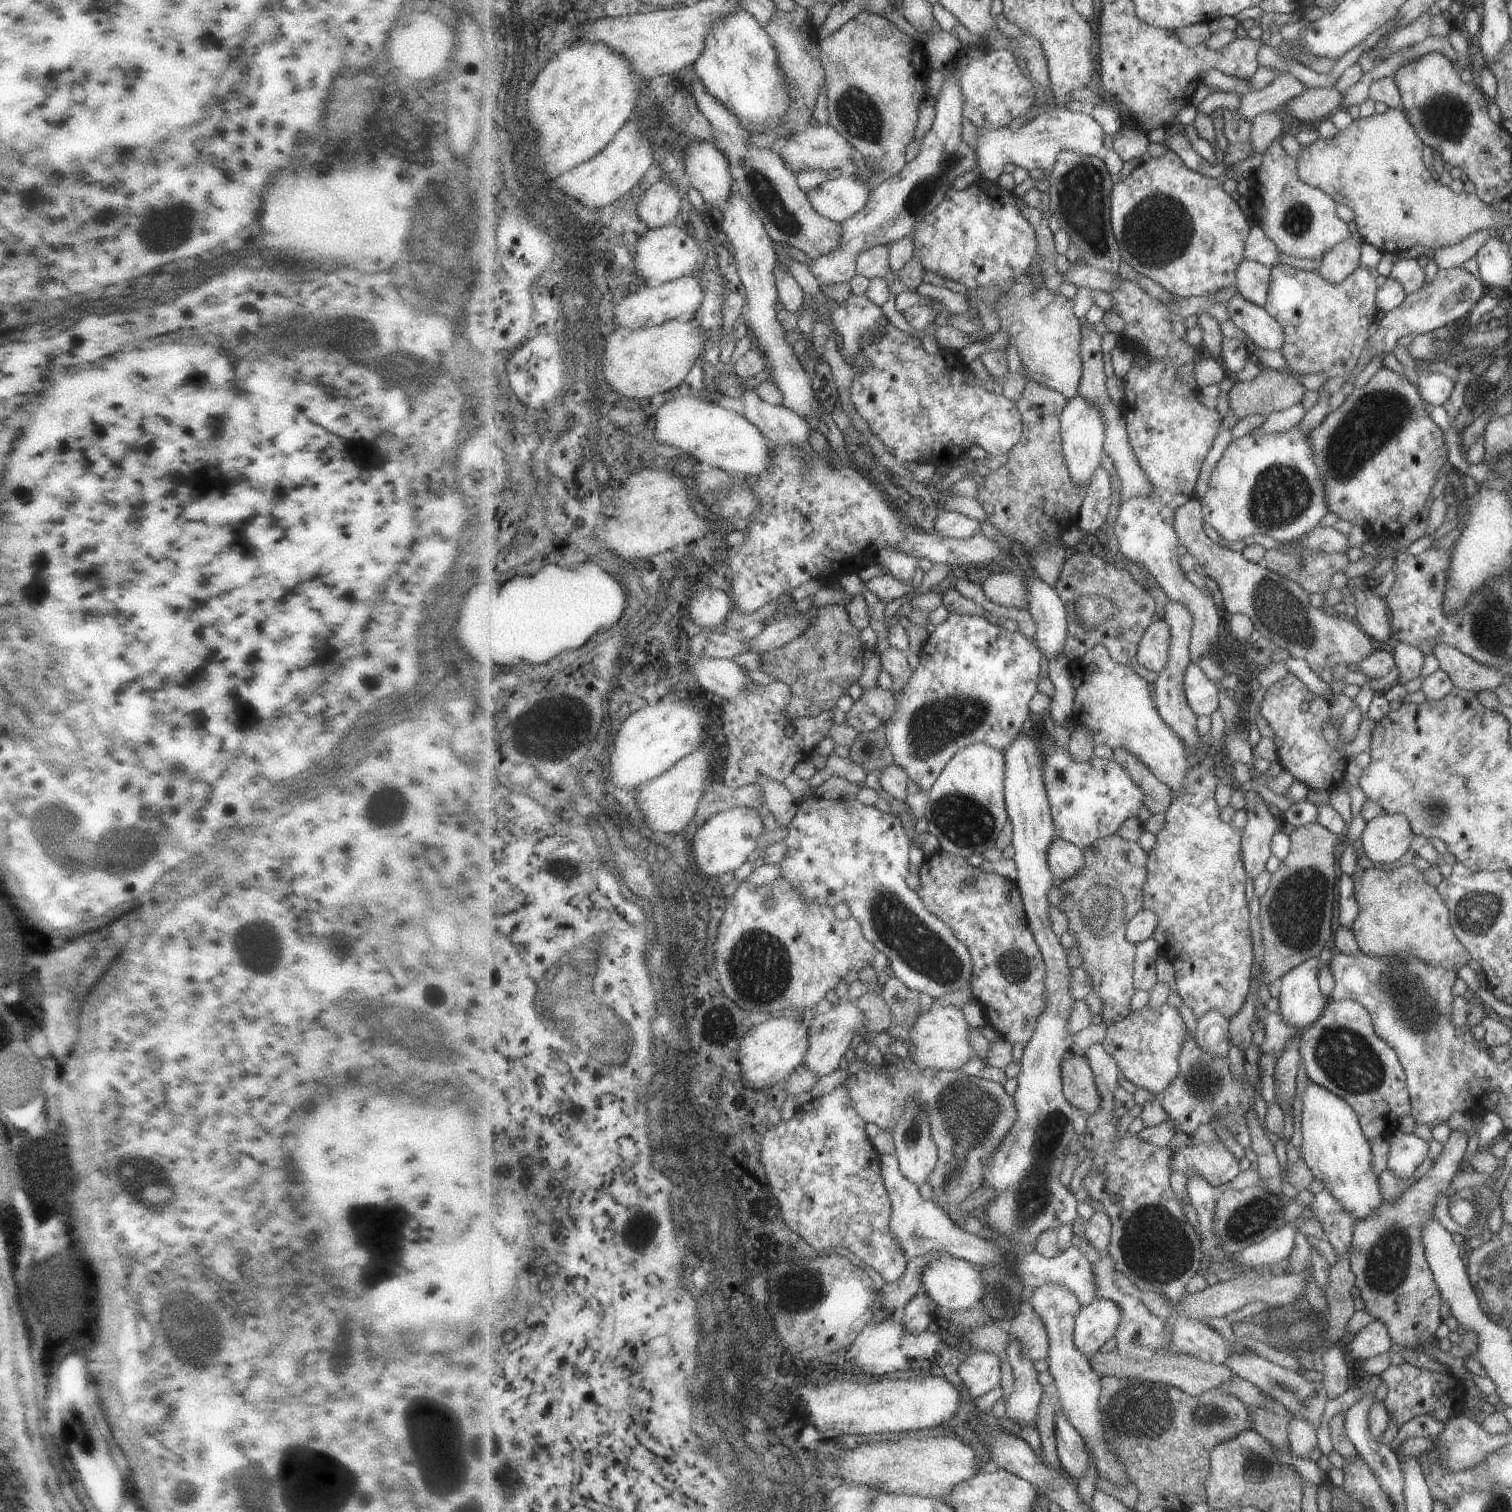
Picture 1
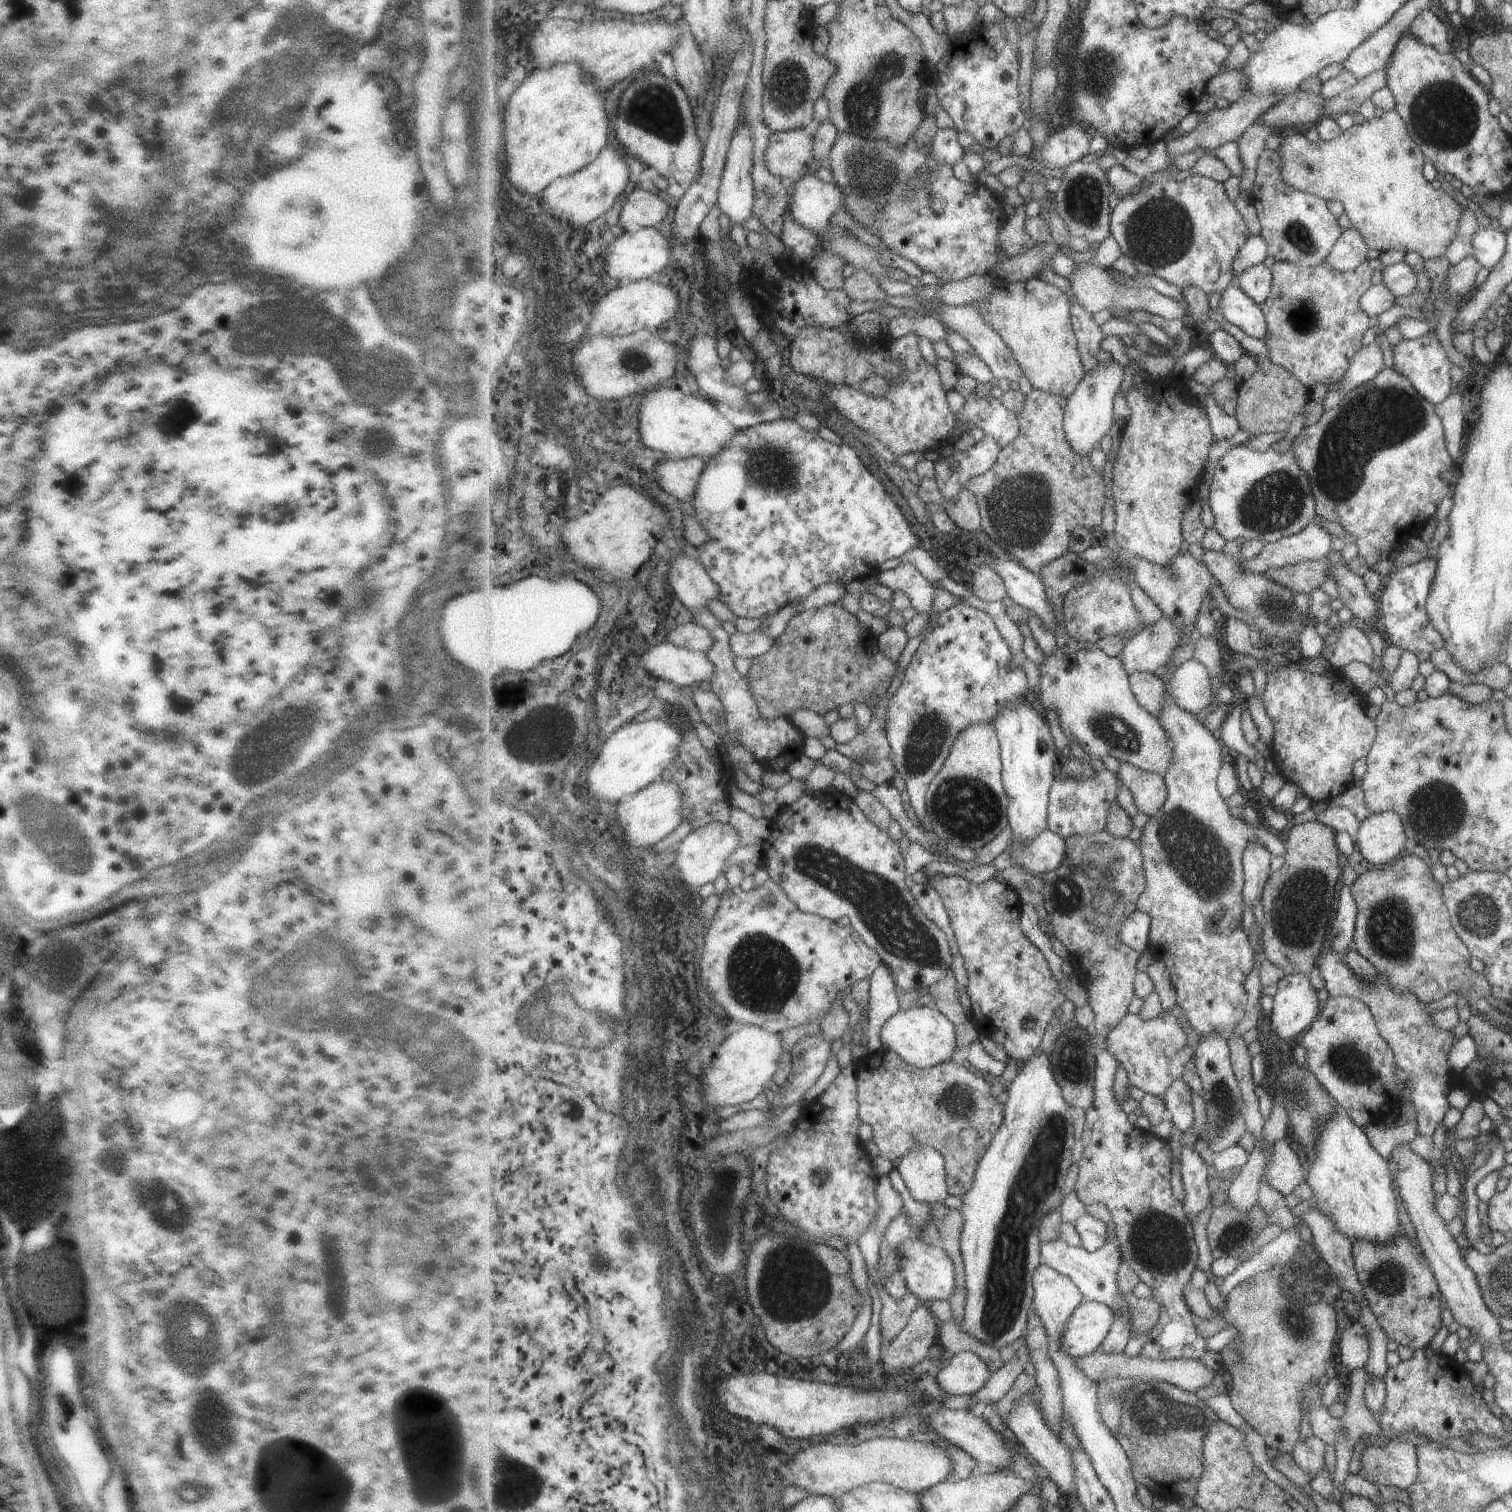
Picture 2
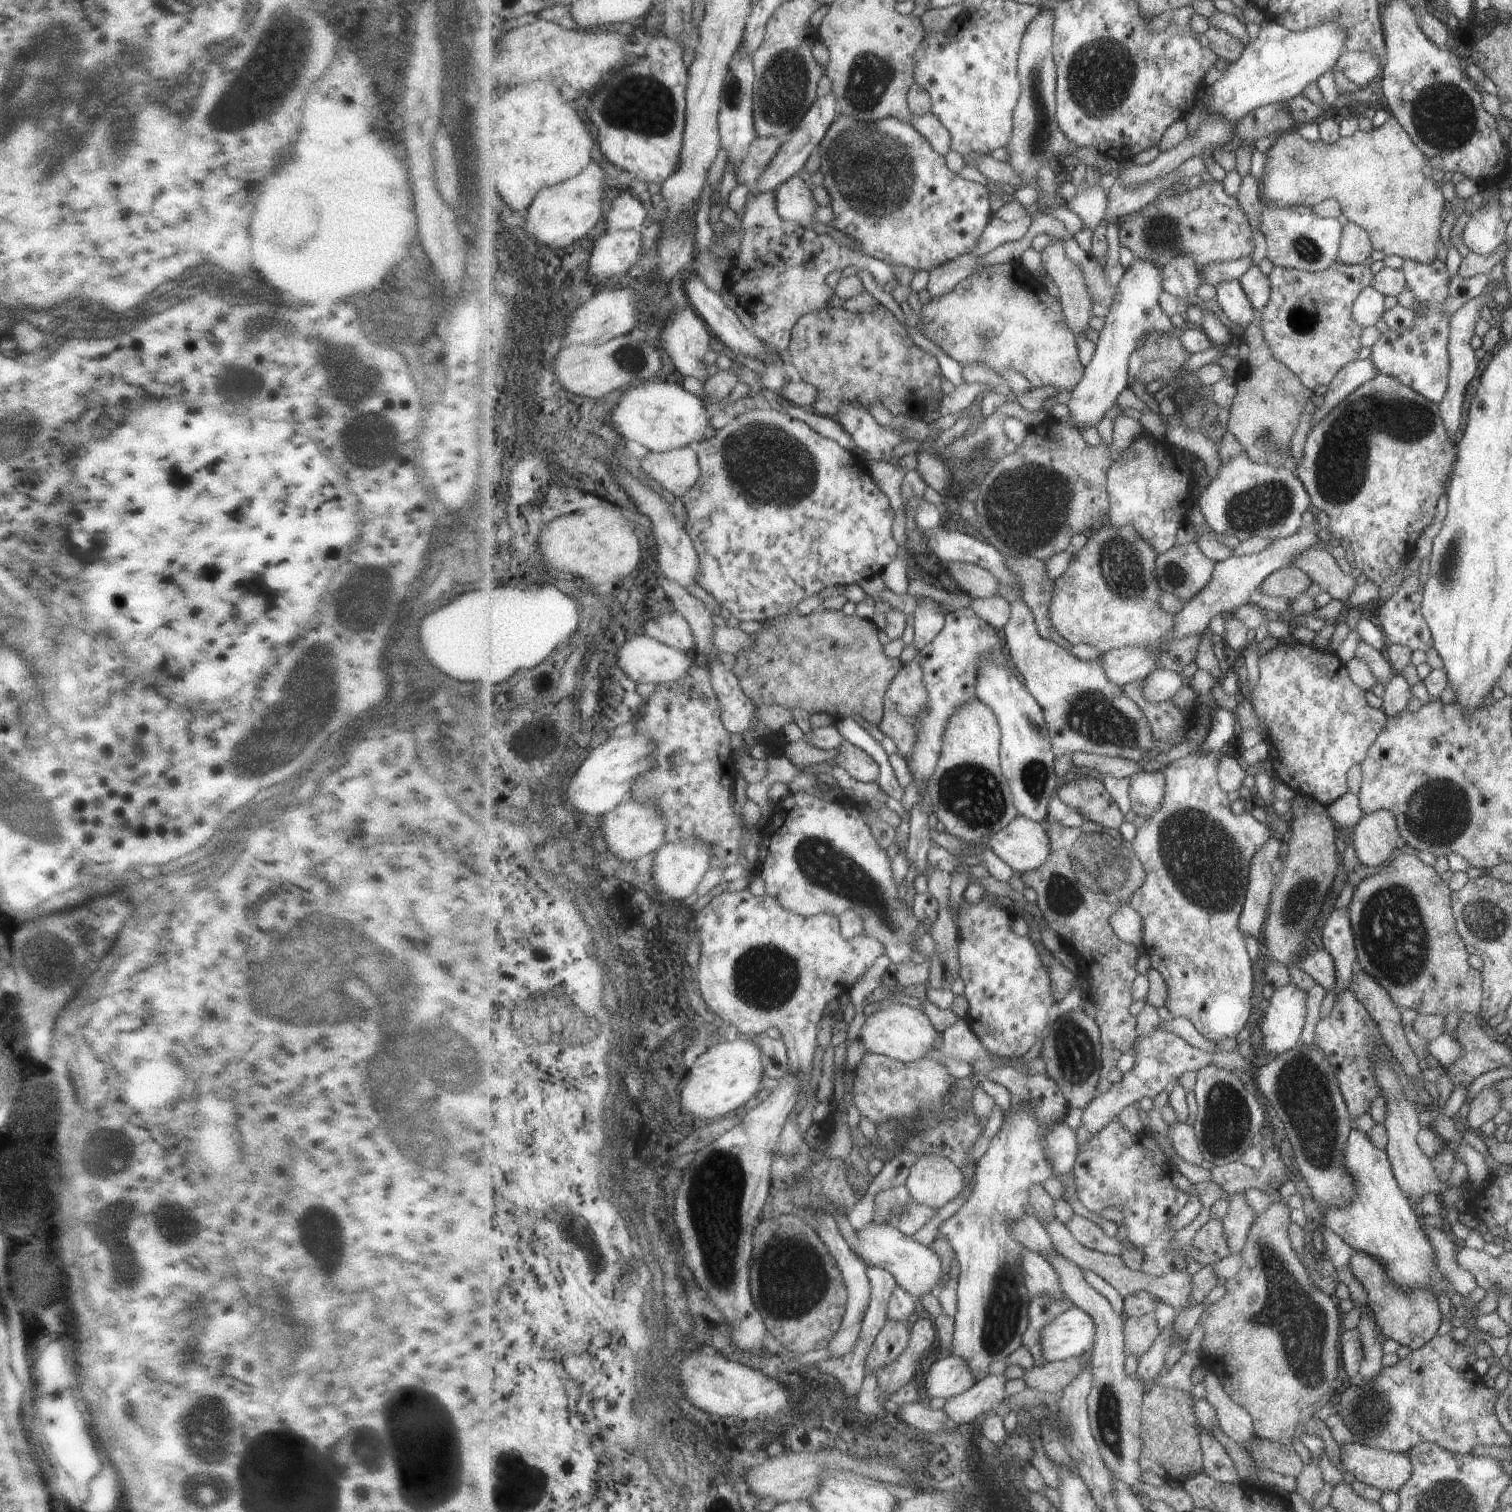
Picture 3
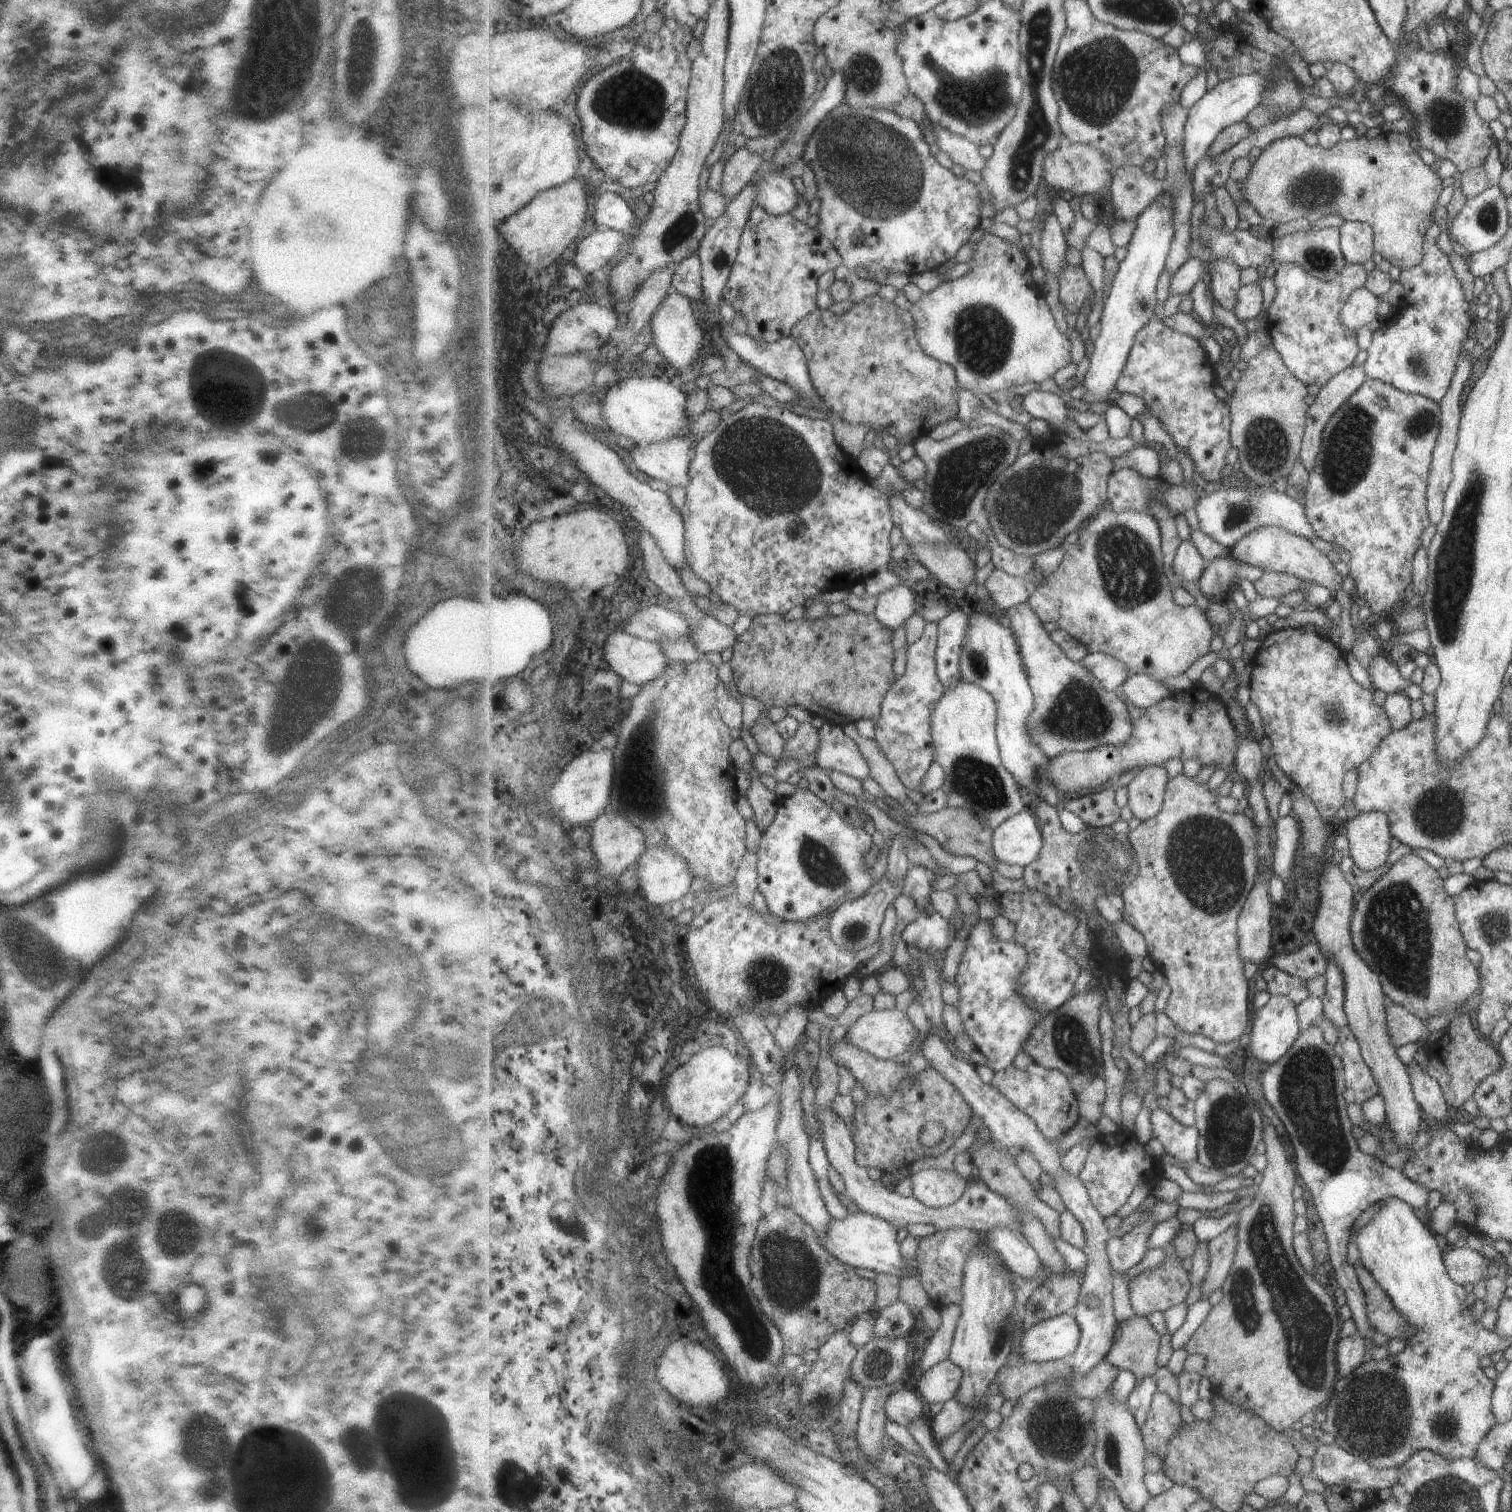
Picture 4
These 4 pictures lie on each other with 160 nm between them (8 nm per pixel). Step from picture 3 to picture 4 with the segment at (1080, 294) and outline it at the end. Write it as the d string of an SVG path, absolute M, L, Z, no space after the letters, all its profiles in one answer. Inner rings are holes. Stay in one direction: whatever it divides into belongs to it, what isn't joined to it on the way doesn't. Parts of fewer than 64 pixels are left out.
M1051 212L1044 222L1042 239L1040 244L1040 257L1042 258L1043 268L1050 273L1058 276L1060 270L1067 265L1065 254L1067 254L1067 242L1065 234L1061 228L1061 222L1057 216Z

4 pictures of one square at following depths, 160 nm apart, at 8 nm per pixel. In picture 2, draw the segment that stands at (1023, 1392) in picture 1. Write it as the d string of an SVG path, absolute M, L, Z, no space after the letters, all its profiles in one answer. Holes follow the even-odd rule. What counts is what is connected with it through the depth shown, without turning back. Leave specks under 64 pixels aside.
M1035 1393L1021 1394L1017 1400L1011 1405L1009 1414L1007 1415L1007 1426L1015 1434L1018 1442L1028 1454L1051 1476L1056 1487L1063 1494L1069 1496L1069 1503L1063 1505L1066 1510L1070 1509L1078 1500L1076 1486L1076 1469L1073 1468L1073 1454L1071 1449L1063 1443L1060 1438L1053 1432L1052 1428L1044 1419L1044 1414L1040 1410L1040 1405L1037 1404Z

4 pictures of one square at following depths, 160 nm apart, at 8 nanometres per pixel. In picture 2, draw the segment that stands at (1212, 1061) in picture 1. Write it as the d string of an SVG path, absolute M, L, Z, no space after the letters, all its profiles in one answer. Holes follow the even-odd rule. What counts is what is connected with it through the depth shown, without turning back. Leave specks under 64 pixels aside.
M1179 1078L1173 1082L1163 1096L1168 1118L1177 1130L1184 1134L1195 1124L1195 1109L1193 1107L1193 1091L1196 1087Z

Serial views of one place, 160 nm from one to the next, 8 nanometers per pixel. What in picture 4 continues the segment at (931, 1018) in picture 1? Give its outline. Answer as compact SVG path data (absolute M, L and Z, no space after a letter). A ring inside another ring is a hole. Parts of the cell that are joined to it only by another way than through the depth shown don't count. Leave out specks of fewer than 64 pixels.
M893 1006L864 1014L847 1028L847 1036L849 1043L878 1059L895 1059L907 1052L907 1046L915 1042L919 1030L905 1011Z

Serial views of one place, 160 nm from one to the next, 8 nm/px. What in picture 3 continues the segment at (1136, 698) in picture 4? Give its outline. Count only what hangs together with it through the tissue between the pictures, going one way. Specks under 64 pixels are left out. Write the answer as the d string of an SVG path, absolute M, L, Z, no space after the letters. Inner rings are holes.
M1155 669L1153 673L1141 681L1144 697L1152 703L1160 703L1171 700L1186 684L1191 688L1190 682L1183 682L1181 675L1181 673L1169 669Z

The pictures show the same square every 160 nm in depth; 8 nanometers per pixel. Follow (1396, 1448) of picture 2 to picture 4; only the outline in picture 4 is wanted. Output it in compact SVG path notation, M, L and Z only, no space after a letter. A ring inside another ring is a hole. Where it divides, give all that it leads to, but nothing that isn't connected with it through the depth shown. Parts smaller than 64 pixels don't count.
M1323 1438L1323 1444L1320 1444L1316 1455L1311 1459L1313 1462L1309 1474L1317 1480L1324 1482L1327 1486L1343 1486L1349 1490L1380 1490L1390 1488L1397 1480L1397 1469L1389 1467L1388 1469L1378 1469L1371 1466L1369 1462L1358 1457L1356 1454L1351 1454L1348 1450L1341 1448L1335 1441Z

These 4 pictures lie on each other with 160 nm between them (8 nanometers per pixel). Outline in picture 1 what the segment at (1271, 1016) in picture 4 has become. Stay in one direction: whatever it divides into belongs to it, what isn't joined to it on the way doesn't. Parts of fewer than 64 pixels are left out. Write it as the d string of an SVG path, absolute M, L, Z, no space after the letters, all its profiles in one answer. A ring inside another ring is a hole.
M1319 958L1301 963L1280 979L1278 1011L1293 1026L1306 1029L1324 1014L1330 997L1319 990Z

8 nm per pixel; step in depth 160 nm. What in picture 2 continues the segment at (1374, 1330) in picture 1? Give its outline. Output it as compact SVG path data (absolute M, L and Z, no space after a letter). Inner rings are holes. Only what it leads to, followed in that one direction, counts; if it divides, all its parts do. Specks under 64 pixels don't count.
M1353 1322L1346 1327L1338 1346L1339 1361L1350 1371L1364 1368L1371 1354L1369 1330L1365 1324Z

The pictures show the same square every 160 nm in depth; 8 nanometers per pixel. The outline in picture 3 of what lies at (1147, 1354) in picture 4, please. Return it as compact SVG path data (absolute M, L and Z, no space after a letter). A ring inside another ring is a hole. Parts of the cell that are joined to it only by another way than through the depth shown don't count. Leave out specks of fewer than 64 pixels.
M1154 1312L1128 1317L1124 1321L1124 1351L1127 1355L1141 1358L1152 1348L1159 1334L1161 1330Z

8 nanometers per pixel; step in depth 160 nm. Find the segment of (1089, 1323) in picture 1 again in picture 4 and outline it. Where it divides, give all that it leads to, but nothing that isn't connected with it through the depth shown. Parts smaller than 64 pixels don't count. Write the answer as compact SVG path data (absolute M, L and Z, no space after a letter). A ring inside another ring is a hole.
M1073 1312L1038 1322L1018 1342L1025 1361L1046 1363L1072 1357L1080 1343L1080 1324Z

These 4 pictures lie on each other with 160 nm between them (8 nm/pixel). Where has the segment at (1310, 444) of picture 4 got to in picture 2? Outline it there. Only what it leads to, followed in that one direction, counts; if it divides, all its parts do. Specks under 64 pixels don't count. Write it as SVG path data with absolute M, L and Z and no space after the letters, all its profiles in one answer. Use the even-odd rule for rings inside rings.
M1375 341L1373 344L1365 345L1352 361L1352 367L1341 382L1339 394L1347 395L1349 390L1354 390L1370 382L1386 367L1383 364L1381 346Z

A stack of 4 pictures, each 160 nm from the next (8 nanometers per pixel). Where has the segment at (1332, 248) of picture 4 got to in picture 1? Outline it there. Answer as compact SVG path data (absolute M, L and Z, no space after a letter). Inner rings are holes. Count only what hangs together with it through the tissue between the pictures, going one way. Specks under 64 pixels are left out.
M1280 138L1274 140L1263 154L1263 162L1254 178L1255 206L1259 226L1275 242L1281 254L1319 259L1342 240L1351 237L1349 226L1336 213L1340 203L1329 193L1300 179L1298 160L1283 150Z

